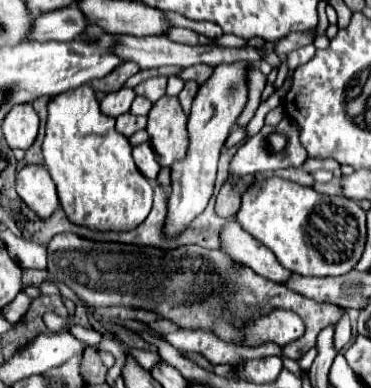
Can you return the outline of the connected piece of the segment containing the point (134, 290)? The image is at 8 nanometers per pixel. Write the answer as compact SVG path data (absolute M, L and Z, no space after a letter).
M65 232L57 234L49 242L47 250L49 250L49 268L47 270L55 278L65 282L83 302L87 302L91 306L123 304L123 306L131 306L131 308L145 308L149 312L155 312L163 318L173 320L181 328L209 330L209 332L217 334L221 340L231 342L231 344L239 342L239 338L237 338L239 330L235 330L235 320L241 320L241 316L245 320L245 318L259 316L259 314L265 314L275 308L293 310L303 318L307 330L299 340L295 340L283 348L283 354L291 360L299 360L309 348L313 348L317 344L317 334L325 326L335 326L343 316L343 310L339 306L313 302L313 300L293 292L285 284L271 282L271 280L255 274L251 268L235 264L221 250L207 250L201 246L183 246L183 248L165 252L165 250L157 250L157 248L141 248L141 246L111 244L111 242L91 242L91 240L83 240L75 234L65 234Z

